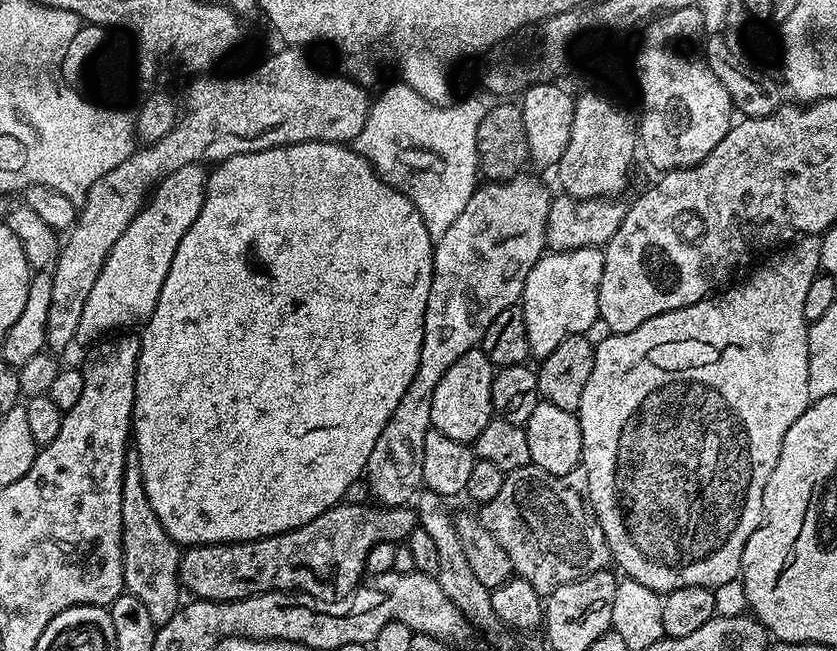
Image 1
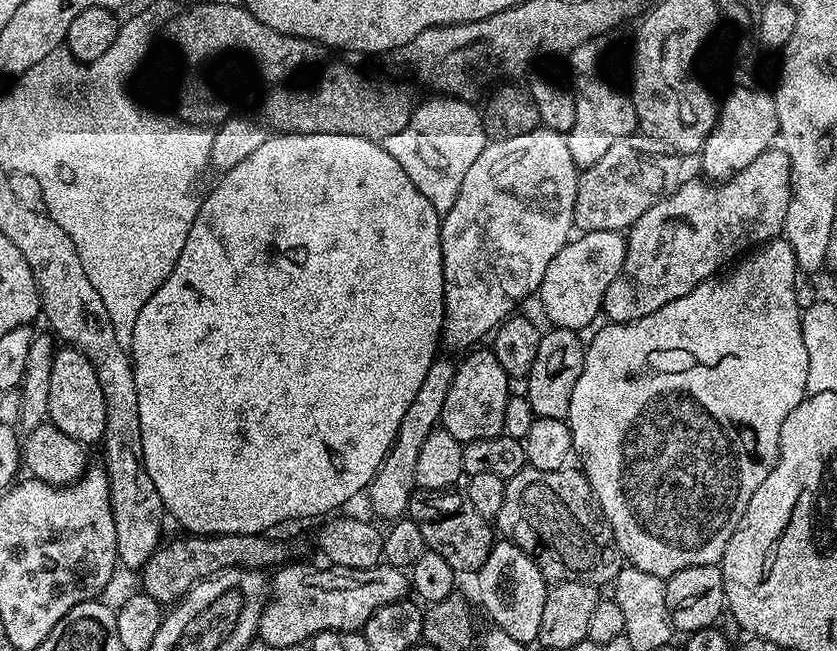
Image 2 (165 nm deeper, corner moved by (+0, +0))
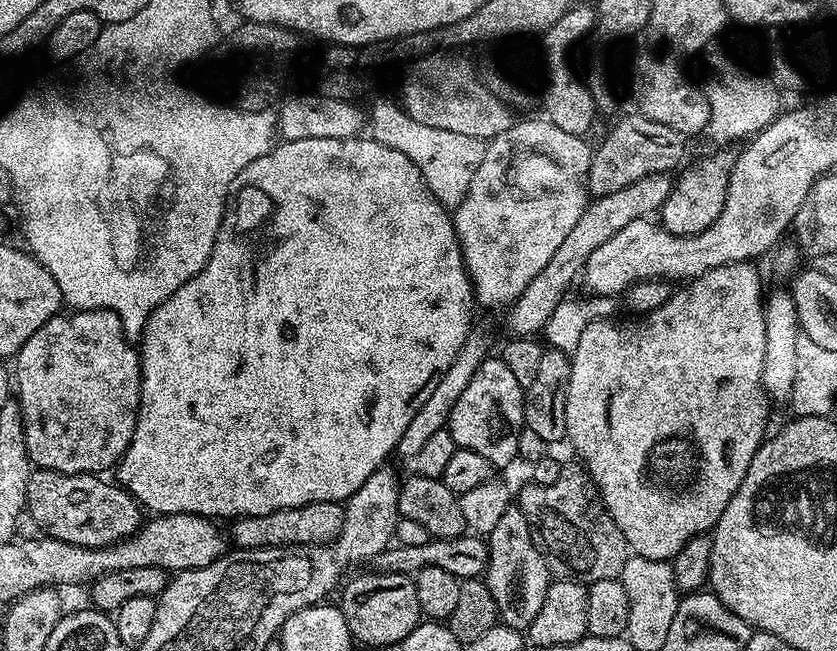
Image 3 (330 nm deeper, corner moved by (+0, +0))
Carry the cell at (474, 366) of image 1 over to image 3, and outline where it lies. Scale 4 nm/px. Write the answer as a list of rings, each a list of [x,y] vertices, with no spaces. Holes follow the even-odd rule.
[[[489,358],[474,370],[466,390],[454,402],[454,410],[448,419],[448,433],[454,438],[457,448],[474,450],[482,454],[486,462],[493,466],[508,464],[519,457],[518,438],[524,427],[524,393],[525,388],[514,378],[506,362],[499,358]]]

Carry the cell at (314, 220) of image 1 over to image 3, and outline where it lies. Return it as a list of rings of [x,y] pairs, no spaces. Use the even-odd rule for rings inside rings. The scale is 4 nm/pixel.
[[[302,138],[301,140],[285,140],[277,143],[262,158],[258,158],[242,170],[242,174],[236,179],[234,191],[230,196],[231,207],[224,213],[224,220],[220,229],[216,231],[216,241],[212,257],[206,262],[206,266],[190,282],[178,286],[170,298],[166,298],[150,314],[144,331],[138,340],[140,353],[140,409],[138,410],[138,422],[134,426],[134,438],[130,446],[124,451],[118,465],[120,472],[119,487],[132,495],[133,500],[139,502],[150,513],[164,515],[198,515],[209,518],[228,516],[227,518],[239,518],[241,516],[257,516],[258,514],[270,514],[283,508],[297,508],[314,502],[347,502],[359,488],[379,468],[385,467],[384,460],[396,451],[396,444],[406,434],[406,426],[418,414],[418,410],[430,398],[434,386],[446,370],[450,370],[450,362],[454,362],[454,354],[462,350],[462,342],[466,342],[468,331],[473,328],[472,308],[474,309],[474,293],[472,291],[472,279],[468,277],[468,271],[464,265],[464,255],[460,249],[460,243],[456,237],[456,226],[449,209],[436,198],[418,166],[406,158],[406,154],[399,150],[390,150],[390,146],[382,146],[382,142],[371,138]]]

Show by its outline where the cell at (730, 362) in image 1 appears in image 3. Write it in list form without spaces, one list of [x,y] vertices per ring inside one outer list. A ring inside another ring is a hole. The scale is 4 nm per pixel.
[[[740,260],[737,264],[718,266],[706,274],[689,280],[671,293],[668,301],[658,310],[632,318],[629,324],[615,324],[615,319],[599,320],[586,330],[582,330],[582,338],[578,341],[578,350],[570,354],[572,369],[570,382],[566,390],[564,405],[566,406],[567,443],[576,447],[578,455],[584,459],[583,467],[596,485],[604,507],[608,509],[610,518],[622,530],[629,549],[642,558],[671,561],[682,550],[686,542],[695,536],[711,533],[718,518],[722,518],[722,510],[726,510],[726,502],[734,498],[738,486],[742,486],[742,478],[746,478],[746,470],[750,470],[750,462],[760,445],[766,439],[768,428],[768,404],[770,397],[764,391],[764,355],[766,354],[766,318],[764,306],[766,293],[760,281],[760,272],[755,263]]]

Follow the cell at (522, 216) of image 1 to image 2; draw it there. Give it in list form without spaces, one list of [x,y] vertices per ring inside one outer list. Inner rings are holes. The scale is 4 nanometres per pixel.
[[[541,126],[517,136],[505,136],[485,143],[482,154],[478,154],[478,159],[470,165],[470,170],[466,170],[466,178],[462,178],[462,186],[458,190],[458,198],[454,202],[454,206],[450,206],[450,210],[443,213],[440,221],[439,247],[442,250],[442,270],[444,271],[444,335],[442,344],[445,349],[464,348],[463,350],[468,350],[479,345],[483,341],[480,339],[484,335],[487,337],[489,334],[495,333],[496,329],[519,309],[516,307],[531,292],[533,295],[539,289],[540,283],[544,280],[546,274],[546,266],[550,266],[550,262],[554,262],[558,250],[562,250],[562,246],[566,246],[573,235],[574,198],[578,194],[579,181],[580,172],[574,158],[570,158],[567,135]]]

